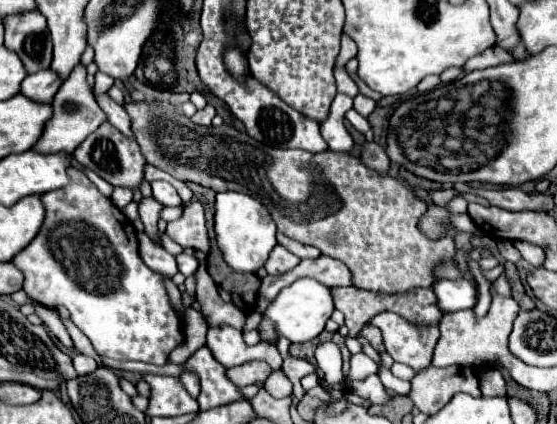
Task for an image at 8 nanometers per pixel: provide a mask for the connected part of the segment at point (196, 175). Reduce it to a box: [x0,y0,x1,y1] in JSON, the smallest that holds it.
[124,102,454,292]

